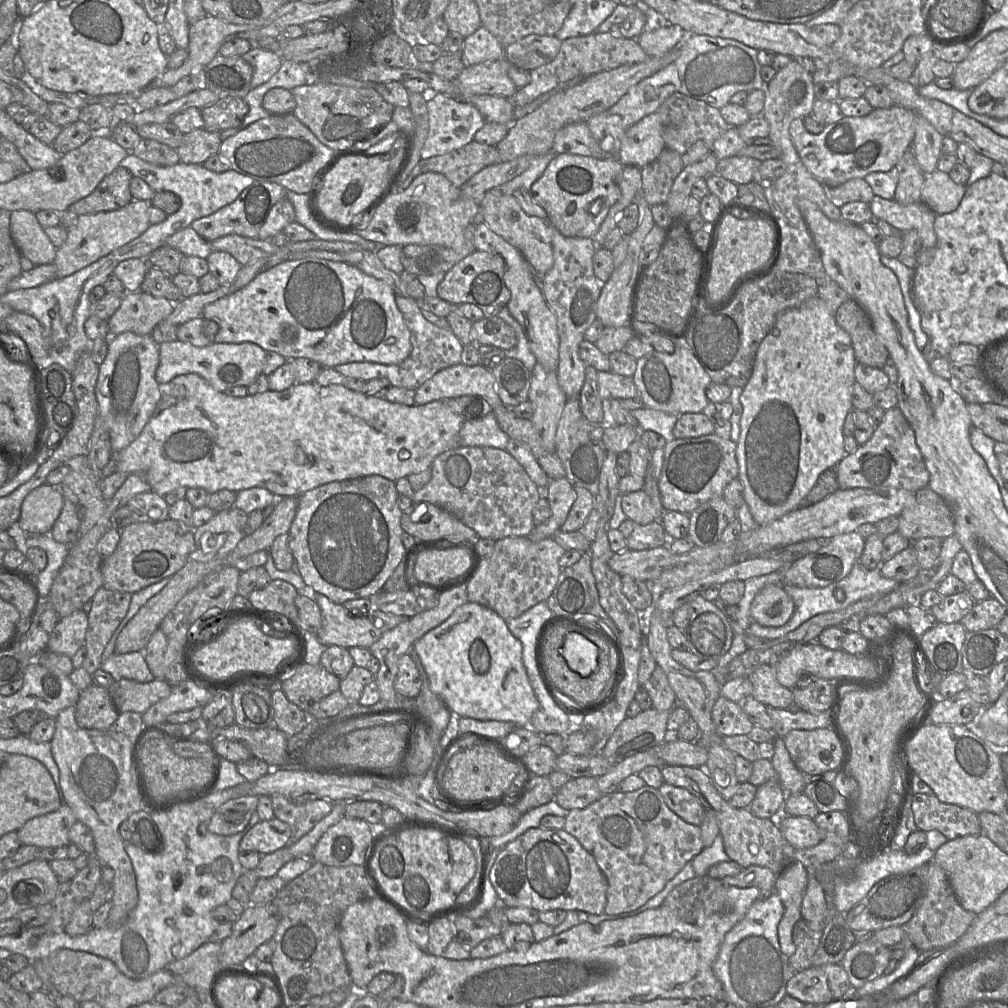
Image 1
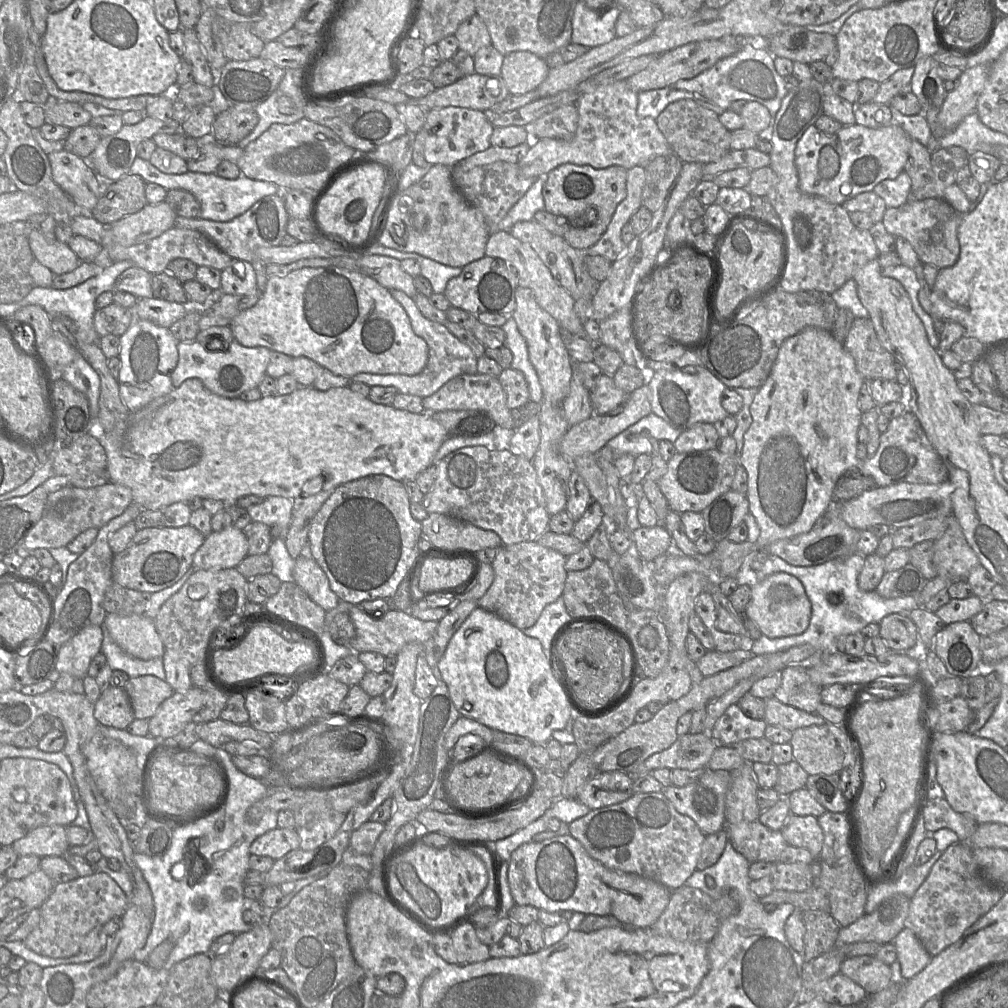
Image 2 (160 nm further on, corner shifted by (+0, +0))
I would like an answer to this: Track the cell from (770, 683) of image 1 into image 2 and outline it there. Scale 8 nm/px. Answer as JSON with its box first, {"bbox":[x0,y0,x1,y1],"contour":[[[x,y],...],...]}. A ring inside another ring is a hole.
{"bbox":[773,666,822,713],"contour":[[[788,666],[779,675],[781,684],[773,697],[788,706],[816,713],[817,707],[822,703],[822,687],[811,681],[806,666]]]}

